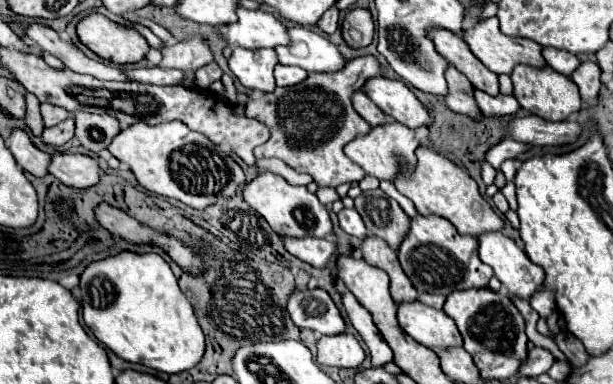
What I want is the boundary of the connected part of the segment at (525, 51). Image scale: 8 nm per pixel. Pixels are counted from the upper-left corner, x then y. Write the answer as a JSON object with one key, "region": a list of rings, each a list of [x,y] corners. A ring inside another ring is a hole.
{"region":[[[497,17],[479,19],[473,27],[463,29],[463,31],[461,31],[461,37],[465,37],[465,43],[469,45],[471,53],[473,53],[487,69],[491,69],[491,71],[497,73],[497,75],[501,75],[501,73],[507,73],[507,75],[509,75],[517,63],[529,63],[529,65],[533,65],[533,67],[543,67],[543,63],[545,63],[545,59],[543,59],[543,55],[541,55],[541,45],[537,45],[535,41],[523,39],[523,37],[505,35],[505,33],[499,29]]]}

